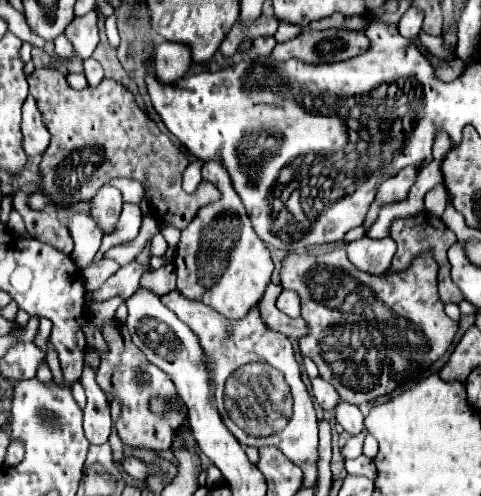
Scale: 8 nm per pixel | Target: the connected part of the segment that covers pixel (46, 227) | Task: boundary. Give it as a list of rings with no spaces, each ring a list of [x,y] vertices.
[[[17,190],[13,196],[13,208],[21,214],[27,232],[31,238],[41,240],[45,244],[51,244],[63,252],[67,252],[67,256],[71,256],[73,252],[73,238],[67,230],[67,226],[63,226],[53,214],[41,210],[29,210],[27,208],[27,194],[23,190]]]

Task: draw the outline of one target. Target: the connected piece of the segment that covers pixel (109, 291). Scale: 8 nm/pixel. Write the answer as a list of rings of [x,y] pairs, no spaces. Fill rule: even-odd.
[[[131,262],[122,267],[117,274],[113,274],[99,290],[93,290],[91,302],[105,302],[109,298],[121,296],[124,303],[137,291],[143,274],[153,271],[154,269],[150,265],[143,267],[136,262]]]

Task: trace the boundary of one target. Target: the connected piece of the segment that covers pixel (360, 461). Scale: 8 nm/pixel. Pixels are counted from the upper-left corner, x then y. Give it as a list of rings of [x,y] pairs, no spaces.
[[[361,454],[359,458],[353,458],[353,460],[345,460],[345,468],[349,474],[357,474],[357,476],[375,480],[375,462],[373,462],[373,458],[369,458],[365,454]]]

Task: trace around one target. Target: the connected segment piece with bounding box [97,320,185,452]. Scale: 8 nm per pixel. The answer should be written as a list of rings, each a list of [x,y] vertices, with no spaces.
[[[113,320],[111,324],[103,326],[101,332],[109,344],[109,352],[107,354],[101,352],[101,366],[97,370],[97,384],[103,388],[103,392],[107,394],[109,400],[111,400],[111,396],[121,396],[123,412],[121,412],[119,422],[115,424],[121,442],[129,448],[147,448],[147,450],[155,450],[155,452],[169,449],[175,430],[181,426],[185,416],[177,408],[167,408],[165,416],[155,416],[155,414],[151,414],[149,404],[151,396],[175,394],[175,388],[171,386],[171,378],[163,370],[153,366],[143,356],[143,352],[139,352],[139,348],[135,348],[125,326],[121,326]]]

